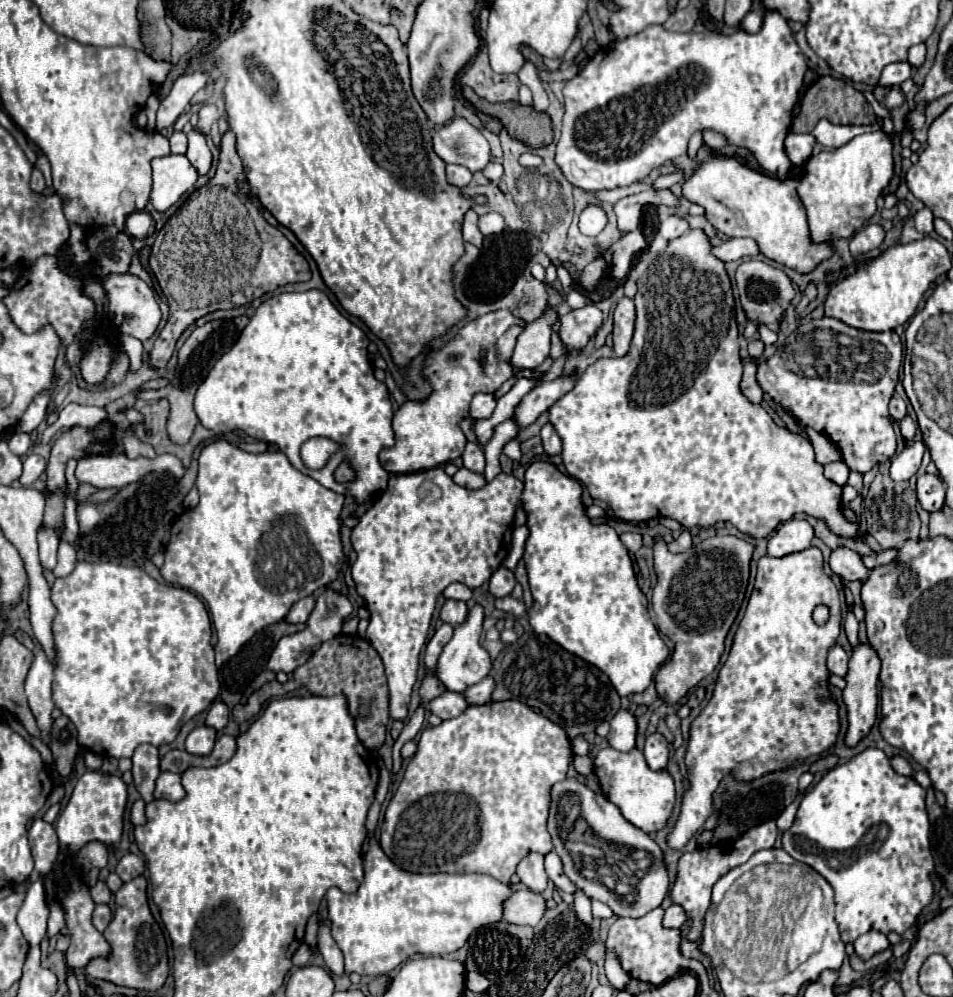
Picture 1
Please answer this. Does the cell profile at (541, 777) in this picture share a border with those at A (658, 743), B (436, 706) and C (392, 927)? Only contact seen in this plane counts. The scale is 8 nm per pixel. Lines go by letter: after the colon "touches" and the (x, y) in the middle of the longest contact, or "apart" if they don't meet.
A: apart
B: touches (457, 715)
C: touches (434, 872)

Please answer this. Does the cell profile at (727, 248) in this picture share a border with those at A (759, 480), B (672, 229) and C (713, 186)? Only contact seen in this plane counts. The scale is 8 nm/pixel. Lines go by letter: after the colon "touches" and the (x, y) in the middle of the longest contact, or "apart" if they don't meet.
A: touches (716, 256)
B: apart
C: touches (748, 237)

